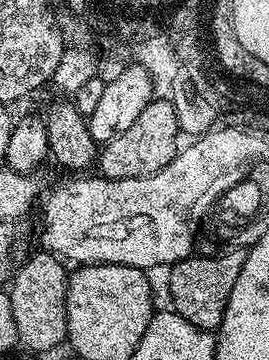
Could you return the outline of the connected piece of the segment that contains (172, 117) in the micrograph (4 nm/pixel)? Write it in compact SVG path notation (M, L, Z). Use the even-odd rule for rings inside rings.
M161 96L155 97L148 104L148 108L144 108L144 112L136 116L135 122L129 128L120 132L116 140L107 142L101 147L96 159L97 169L102 169L99 171L104 178L152 176L160 172L160 168L164 168L179 153L178 138L180 139L180 131L173 101L165 102Z

